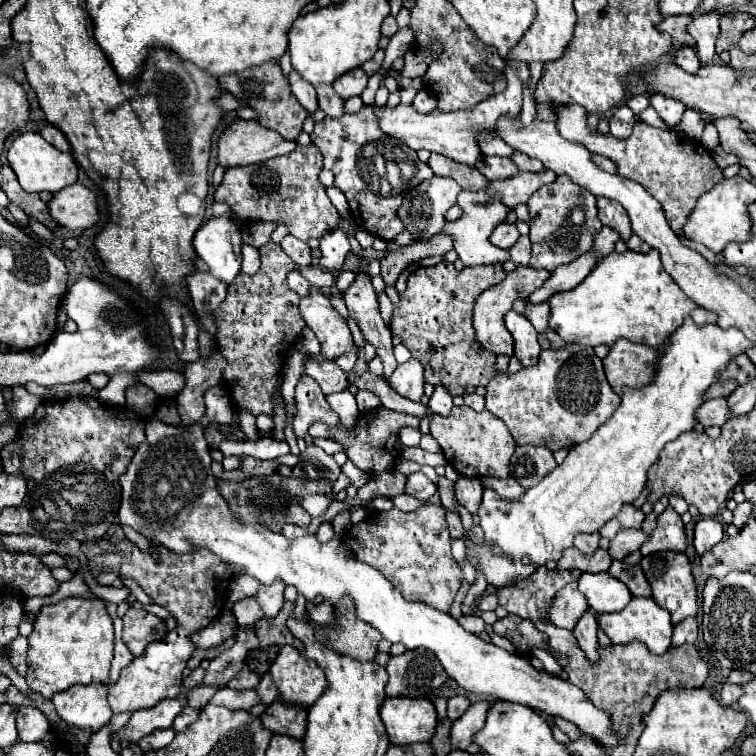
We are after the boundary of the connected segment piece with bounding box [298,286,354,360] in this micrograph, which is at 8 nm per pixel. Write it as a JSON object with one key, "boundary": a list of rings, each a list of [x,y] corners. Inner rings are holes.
{"boundary":[[[312,286],[310,294],[300,298],[298,308],[306,326],[318,336],[320,344],[324,344],[324,358],[334,360],[354,348],[346,320],[332,308],[330,298],[320,288]]]}

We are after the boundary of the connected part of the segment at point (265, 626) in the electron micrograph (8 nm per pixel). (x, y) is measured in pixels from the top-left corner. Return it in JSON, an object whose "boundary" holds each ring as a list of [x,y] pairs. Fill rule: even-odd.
{"boundary":[[[280,612],[274,620],[260,620],[260,622],[258,622],[258,626],[256,626],[256,636],[258,636],[262,648],[290,644],[290,646],[294,646],[296,650],[302,652],[304,644],[290,634],[290,630],[288,630],[288,626],[286,626],[286,618],[288,618],[288,614],[286,614],[286,612]]]}

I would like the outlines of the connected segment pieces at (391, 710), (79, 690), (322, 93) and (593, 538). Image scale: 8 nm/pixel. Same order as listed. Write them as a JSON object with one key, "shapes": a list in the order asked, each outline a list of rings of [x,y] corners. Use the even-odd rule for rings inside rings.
{"shapes":[[[[386,698],[380,710],[390,744],[430,742],[436,732],[436,708],[428,698]]],[[[74,686],[66,694],[54,694],[52,702],[66,724],[98,732],[112,718],[106,690],[108,686]]],[[[316,86],[318,106],[328,118],[340,118],[344,114],[344,100],[334,94],[332,86]]],[[[594,532],[594,534],[578,534],[578,538],[574,538],[574,546],[582,552],[594,552],[598,548],[598,540],[600,540],[600,534]]]]}

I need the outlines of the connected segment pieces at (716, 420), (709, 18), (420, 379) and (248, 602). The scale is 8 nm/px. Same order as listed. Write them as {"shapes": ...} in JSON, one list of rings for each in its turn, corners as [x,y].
{"shapes":[[[[714,398],[714,400],[706,400],[700,408],[698,408],[698,420],[702,422],[702,426],[724,426],[728,420],[732,418],[732,410],[726,402],[726,398]]],[[[702,14],[702,18],[694,18],[688,24],[688,32],[696,40],[696,52],[704,66],[714,64],[714,58],[716,58],[714,44],[716,44],[718,32],[720,32],[718,18],[720,18],[718,14]]],[[[410,358],[404,364],[398,364],[394,374],[388,378],[388,384],[408,400],[420,400],[424,396],[424,366],[420,360]]],[[[242,598],[238,602],[234,602],[234,616],[238,626],[242,628],[254,628],[256,622],[264,616],[258,602],[254,598]]]]}

